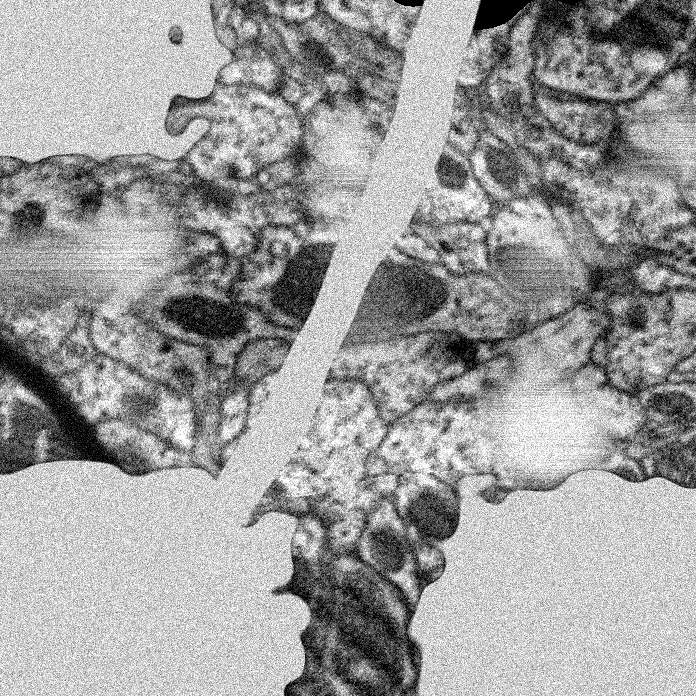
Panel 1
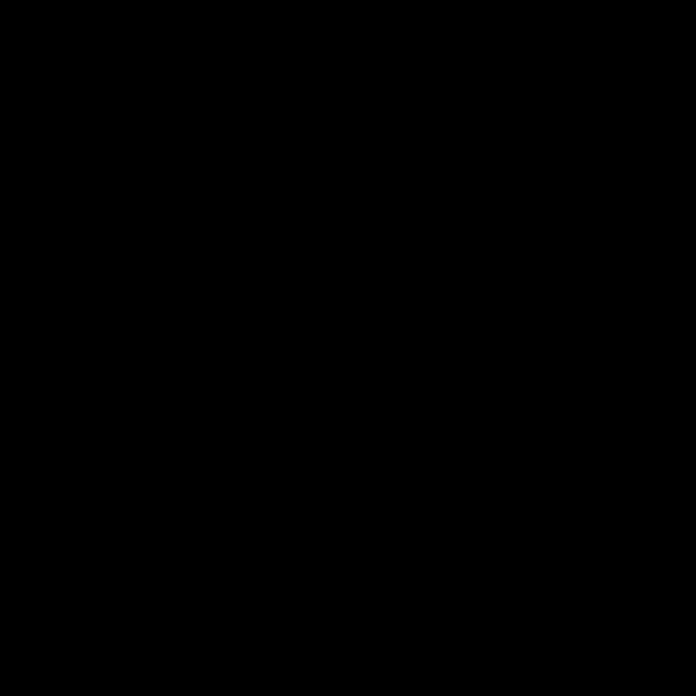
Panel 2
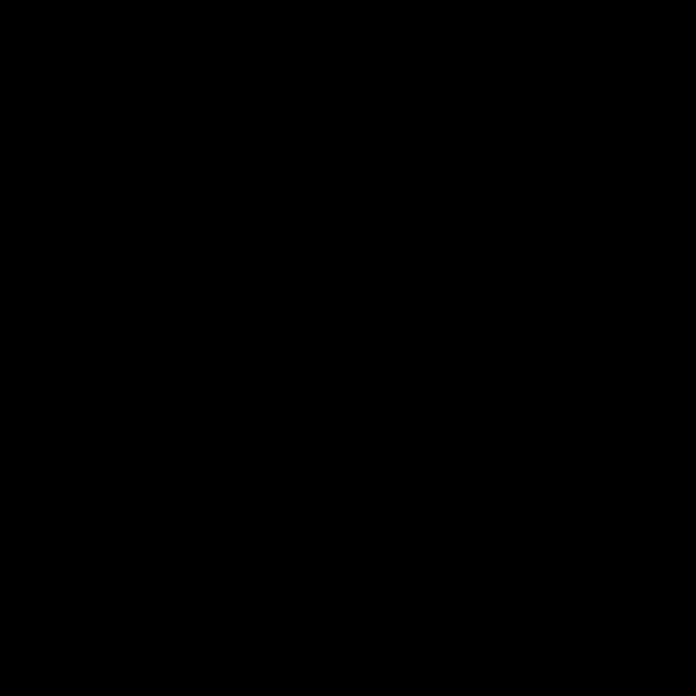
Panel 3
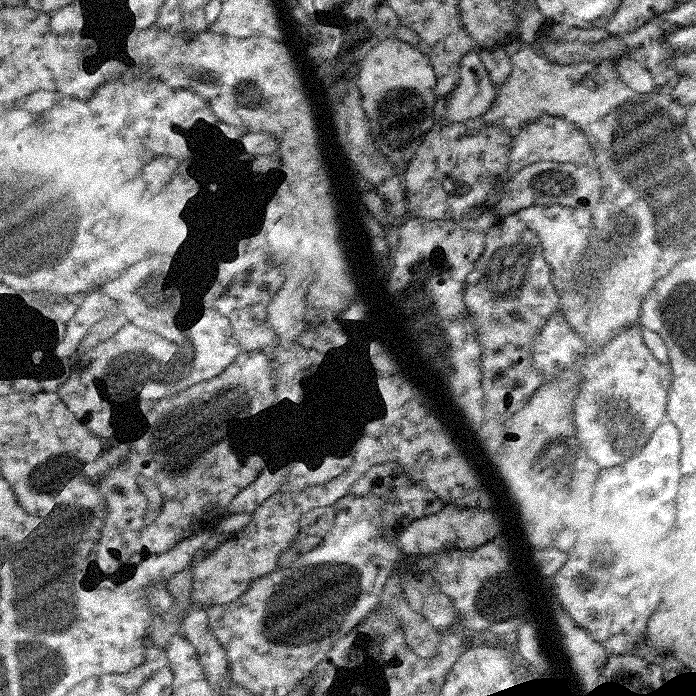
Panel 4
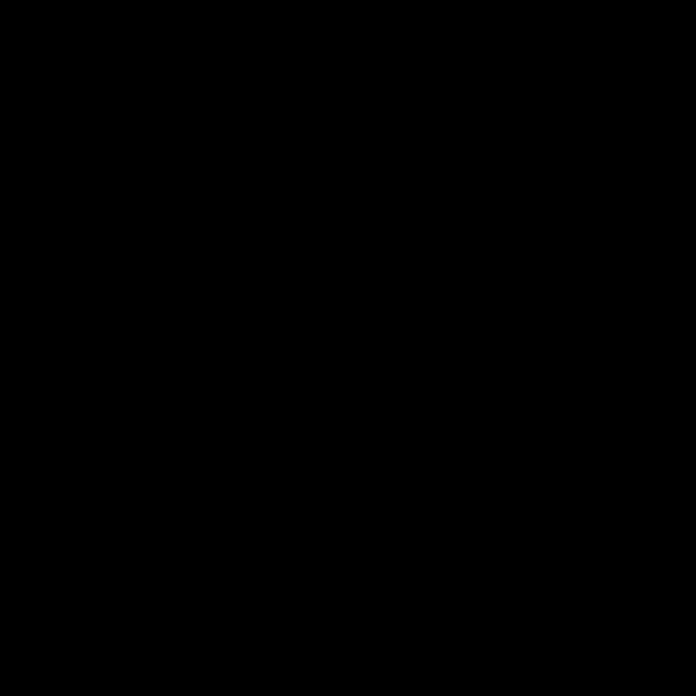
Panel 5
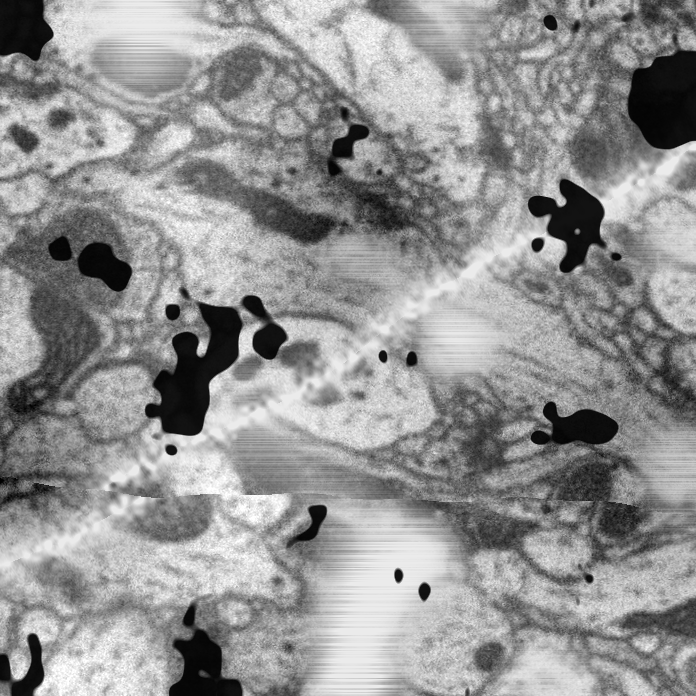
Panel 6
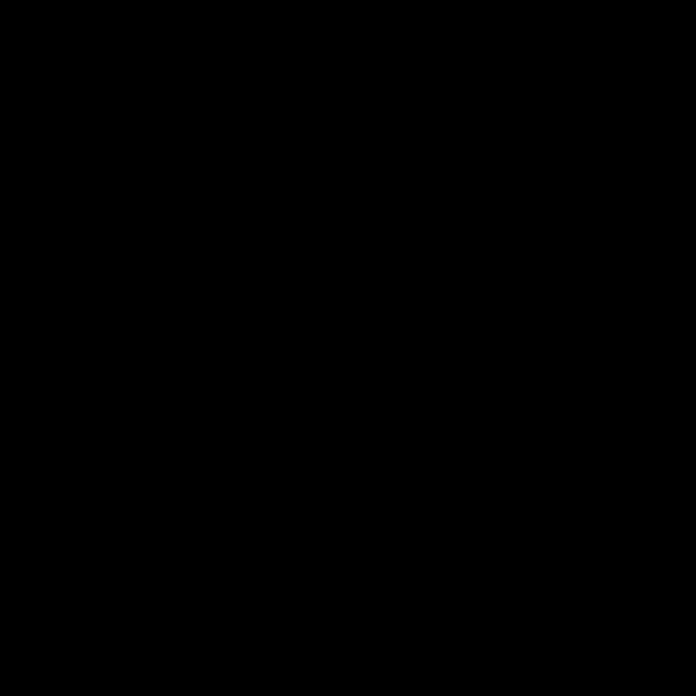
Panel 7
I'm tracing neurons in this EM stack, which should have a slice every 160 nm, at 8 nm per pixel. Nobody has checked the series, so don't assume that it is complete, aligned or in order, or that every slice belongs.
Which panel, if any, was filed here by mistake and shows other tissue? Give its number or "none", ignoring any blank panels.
6

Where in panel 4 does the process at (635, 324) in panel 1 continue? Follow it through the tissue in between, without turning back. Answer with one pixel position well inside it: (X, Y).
(544, 139)

